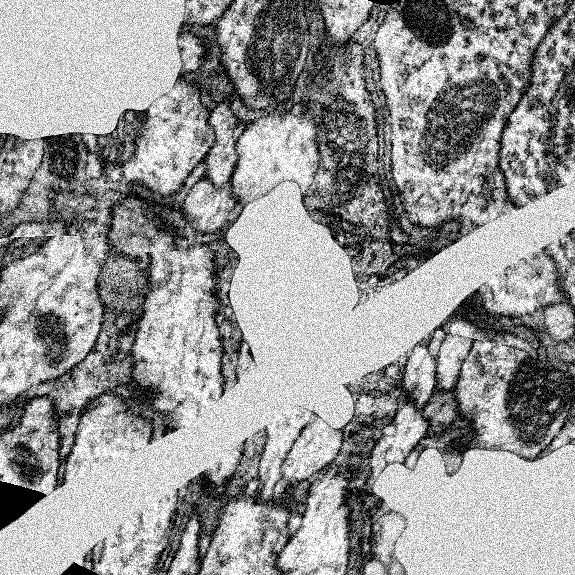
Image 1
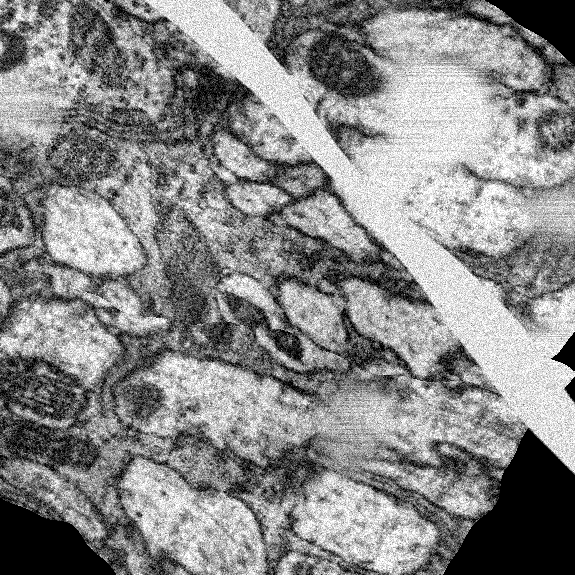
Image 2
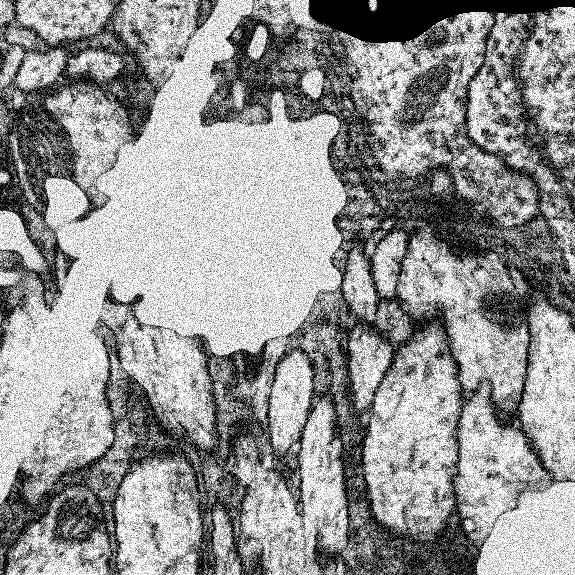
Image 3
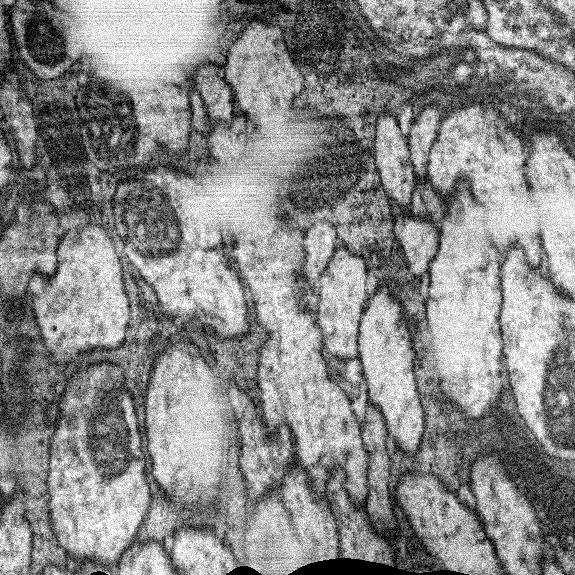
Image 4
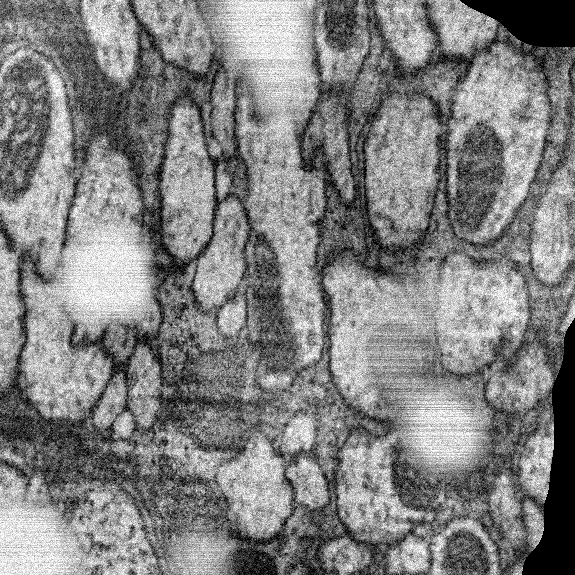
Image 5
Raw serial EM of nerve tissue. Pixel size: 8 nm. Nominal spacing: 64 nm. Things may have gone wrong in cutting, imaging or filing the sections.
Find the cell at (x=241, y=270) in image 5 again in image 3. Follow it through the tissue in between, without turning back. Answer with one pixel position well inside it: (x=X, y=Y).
(x=290, y=399)

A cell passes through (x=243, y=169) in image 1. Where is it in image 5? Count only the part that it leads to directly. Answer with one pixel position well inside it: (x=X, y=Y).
(x=260, y=501)

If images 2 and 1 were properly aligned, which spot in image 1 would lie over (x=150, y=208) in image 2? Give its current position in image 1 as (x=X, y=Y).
(x=326, y=216)

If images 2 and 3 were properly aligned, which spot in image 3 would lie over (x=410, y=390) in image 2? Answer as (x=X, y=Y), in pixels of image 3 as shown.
(x=294, y=533)

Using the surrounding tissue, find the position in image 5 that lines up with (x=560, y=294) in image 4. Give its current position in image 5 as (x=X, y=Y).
(x=10, y=205)

